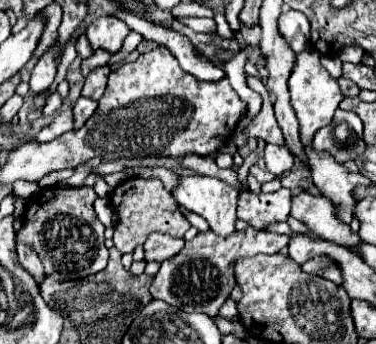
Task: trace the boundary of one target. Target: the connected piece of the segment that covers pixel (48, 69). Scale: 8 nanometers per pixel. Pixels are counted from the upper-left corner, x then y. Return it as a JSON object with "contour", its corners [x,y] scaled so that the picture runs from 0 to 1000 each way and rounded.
{"contour":[[[136,131],[120,160],[104,172],[104,183],[93,189],[88,212],[82,212],[82,265],[88,270],[109,270],[120,259],[130,259],[130,247],[141,241],[146,230],[146,212],[152,212],[152,183],[157,183],[157,131]]]}

